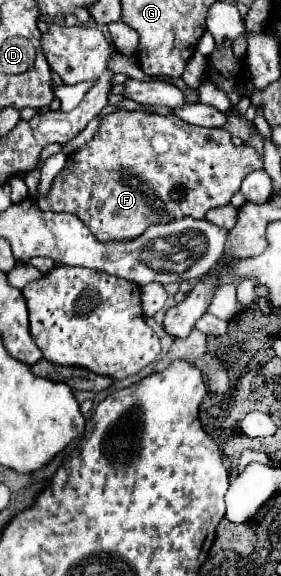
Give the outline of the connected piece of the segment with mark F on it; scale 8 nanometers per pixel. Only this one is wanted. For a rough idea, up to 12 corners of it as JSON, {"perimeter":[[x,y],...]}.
{"perimeter":[[116,110],[48,212],[100,242],[204,218],[264,168],[224,128]]}

